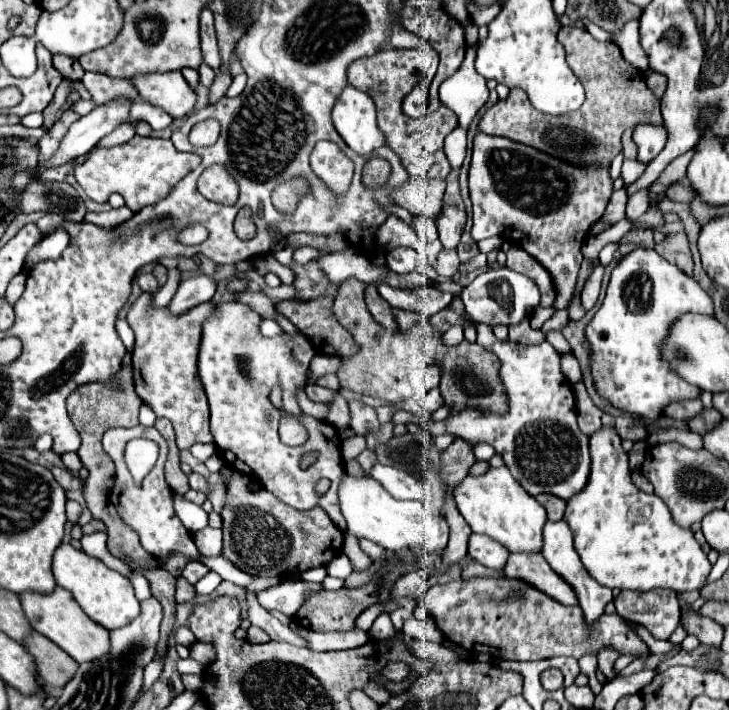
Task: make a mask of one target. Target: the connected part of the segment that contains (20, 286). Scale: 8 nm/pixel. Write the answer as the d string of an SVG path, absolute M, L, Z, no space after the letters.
M25 271L17 273L17 275L11 279L11 283L9 283L9 287L7 287L7 301L9 301L9 303L15 303L15 301L21 297L21 293L23 293L23 289L25 289L25 281L27 281L27 273L25 273Z

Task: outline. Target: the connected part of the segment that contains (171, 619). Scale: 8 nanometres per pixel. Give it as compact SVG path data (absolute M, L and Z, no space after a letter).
M161 567L155 569L141 569L141 573L145 575L145 579L151 585L151 595L161 603L163 607L163 621L161 621L161 641L159 641L159 649L157 649L157 657L167 649L167 637L173 629L175 623L175 613L173 613L173 605L175 605L175 577L171 573L167 573Z

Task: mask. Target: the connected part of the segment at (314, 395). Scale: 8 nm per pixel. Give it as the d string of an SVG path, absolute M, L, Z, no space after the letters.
M313 384L306 386L305 393L314 402L329 403L338 392Z

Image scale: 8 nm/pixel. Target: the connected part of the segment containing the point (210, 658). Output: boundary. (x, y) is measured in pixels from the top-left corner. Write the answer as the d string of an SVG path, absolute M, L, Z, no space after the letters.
M193 643L191 645L191 659L209 665L215 661L215 647L209 643Z

